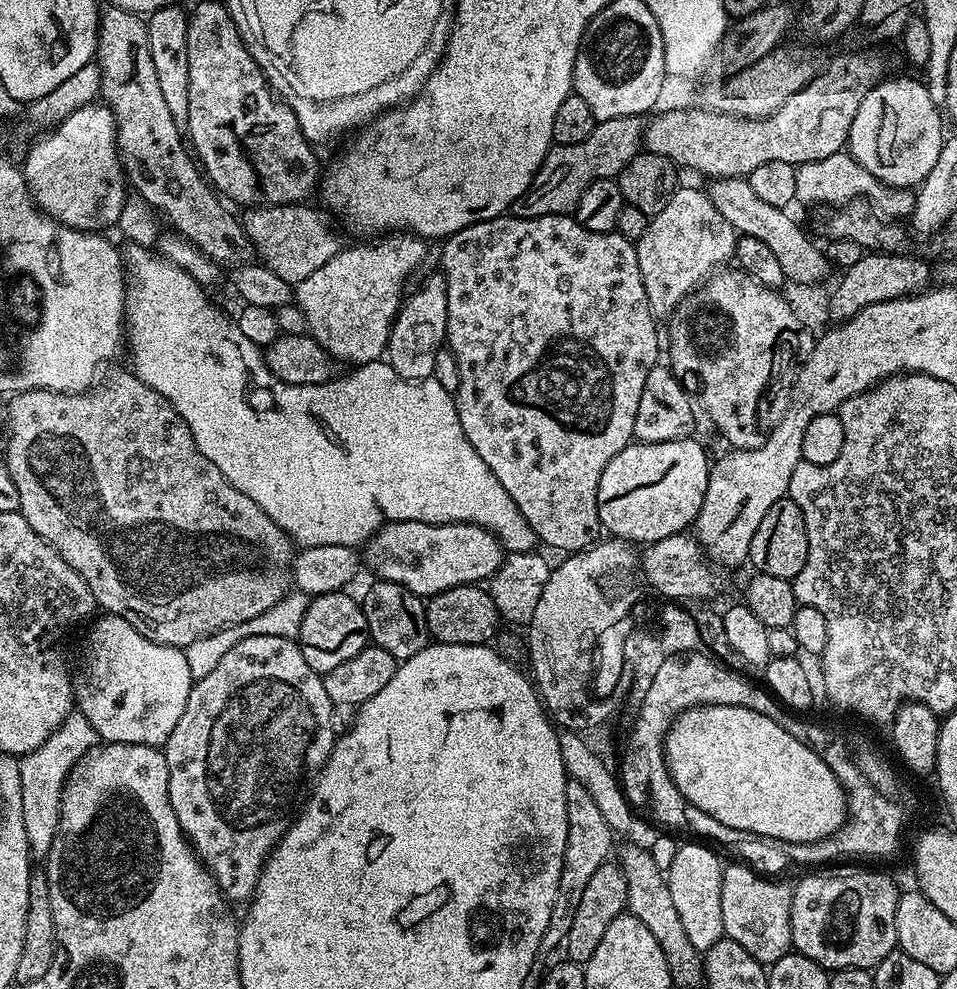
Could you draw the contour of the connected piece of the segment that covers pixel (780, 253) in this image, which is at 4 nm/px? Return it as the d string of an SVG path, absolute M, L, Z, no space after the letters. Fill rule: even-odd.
M743 176L712 180L709 185L706 191L710 202L714 202L714 206L718 209L718 214L722 214L722 218L726 218L726 222L730 222L730 226L740 236L760 239L773 252L774 258L778 258L789 281L812 285L824 282L828 270L830 271L830 263L825 253L812 245L811 238L800 229L800 224L791 216L791 211L762 202L762 198L754 194L750 182Z

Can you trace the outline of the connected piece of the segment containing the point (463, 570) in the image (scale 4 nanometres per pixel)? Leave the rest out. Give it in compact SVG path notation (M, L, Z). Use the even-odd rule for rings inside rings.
M393 520L363 545L362 560L381 580L410 589L415 596L431 598L463 584L488 582L506 557L506 549L493 532L477 524L427 524Z

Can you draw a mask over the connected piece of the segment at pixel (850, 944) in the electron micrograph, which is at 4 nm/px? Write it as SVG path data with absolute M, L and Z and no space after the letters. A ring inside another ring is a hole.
M832 866L827 870L816 870L813 876L804 876L800 881L795 881L792 889L792 909L790 910L790 926L792 927L792 948L801 952L806 958L818 962L826 969L837 968L866 968L875 969L891 952L897 951L896 931L894 930L894 914L898 910L898 898L901 889L884 872L871 872L868 868L852 868L856 866Z

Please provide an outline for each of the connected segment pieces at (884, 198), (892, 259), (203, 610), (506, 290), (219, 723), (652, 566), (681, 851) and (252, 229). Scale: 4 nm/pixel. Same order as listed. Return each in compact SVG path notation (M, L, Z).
M841 150L830 154L830 158L822 158L821 160L814 161L813 164L801 164L797 167L796 200L804 204L832 204L828 206L847 206L853 202L873 202L872 200L877 200L878 203L884 204L885 213L883 212L883 215L889 221L900 222L903 221L903 216L904 219L911 217L916 205L916 193L915 191L903 188L890 188L888 185L881 183L880 180L867 172L865 168L861 168L847 151Z
M873 251L864 254L861 259L843 269L836 289L832 288L829 298L828 319L832 322L843 322L854 318L866 306L898 300L901 296L915 296L929 287L928 279L932 276L932 268L924 260L916 256L900 256L890 252Z
M112 372L105 384L97 383L87 392L51 392L50 390L30 390L18 392L6 405L8 414L8 447L6 463L10 470L10 478L14 478L14 486L18 486L20 511L34 526L37 534L51 548L58 550L62 558L86 582L86 586L94 594L97 605L105 613L126 618L134 630L138 630L146 638L156 640L166 646L185 649L199 636L208 636L212 632L226 629L234 624L246 622L250 618L258 618L266 614L275 603L290 592L290 569L294 564L294 541L289 538L258 506L258 502L250 502L242 490L238 490L198 450L194 438L190 434L190 426L182 422L178 410L170 406L158 390L150 390L137 377L135 372Z
M505 214L503 216L495 216L494 219L486 222L478 222L474 226L466 226L466 230L458 230L443 241L442 247L444 247L444 253L440 256L440 264L442 266L440 268L446 282L446 306L448 307L446 344L448 348L449 346L452 347L452 352L456 355L456 372L460 375L460 385L454 388L458 422L462 422L462 430L466 430L466 438L470 438L470 446L474 446L474 450L478 450L478 458L482 458L482 462L486 462L486 466L490 466L494 478L498 478L498 482L502 482L502 487L506 489L506 494L510 494L510 498L514 498L514 506L518 506L522 518L526 518L526 522L530 522L537 541L541 545L549 544L550 547L557 548L560 554L583 552L597 543L602 536L600 519L596 509L598 482L602 482L602 470L606 470L606 466L610 462L610 458L614 458L614 454L621 452L627 444L633 443L632 431L634 430L634 418L638 415L638 398L642 398L642 386L646 386L646 374L650 374L650 370L661 359L660 352L662 356L662 336L661 333L660 336L656 333L658 320L648 308L646 290L642 286L642 274L638 270L638 254L636 253L635 243L626 239L621 232L586 230L586 226L582 226L568 214L562 216L539 216L533 220Z
M250 637L244 638L236 646L226 651L218 666L197 679L190 690L190 698L186 702L186 710L182 710L182 718L178 718L178 726L174 726L174 734L162 746L166 766L170 770L170 806L174 806L174 814L182 826L184 835L188 837L188 843L192 845L193 852L212 871L213 878L218 882L220 891L224 893L225 900L251 901L256 892L256 883L264 864L268 861L268 855L276 847L276 843L283 838L289 824L294 819L294 810L299 809L308 799L315 783L320 779L320 772L328 761L328 755L336 745L338 731L332 725L332 711L334 705L331 698L326 694L324 677L316 672L306 662L299 643L290 637Z
M688 534L662 538L658 542L647 545L640 556L640 568L642 569L643 579L645 576L664 595L661 597L667 598L672 602L689 602L688 600L702 600L698 602L704 602L707 601L704 600L707 596L712 596L715 592L722 591L724 580L712 567L714 567L713 561L709 559L704 549L701 548L700 541Z
M681 843L677 847L666 879L670 894L674 897L674 907L678 909L678 918L682 918L682 927L693 946L703 954L710 950L710 946L714 946L714 942L725 939L722 922L722 874L725 865L720 864L707 843L696 843L700 844Z
M308 204L257 205L242 216L244 233L255 255L279 278L290 285L298 285L334 257L342 243L331 220Z

